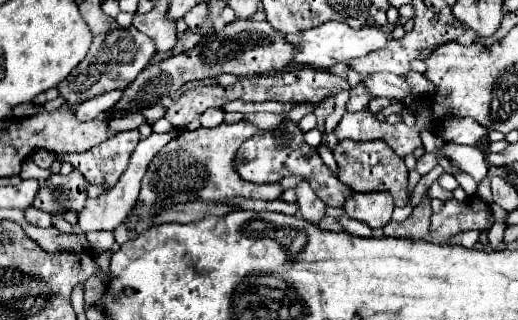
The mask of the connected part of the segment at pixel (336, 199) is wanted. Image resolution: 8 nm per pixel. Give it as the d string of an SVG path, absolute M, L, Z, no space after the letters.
M287 120L287 128L283 128L283 134L273 134L273 132L263 132L263 134L255 134L251 138L247 138L235 158L235 170L239 172L239 176L247 182L253 184L275 184L285 176L301 176L303 180L307 180L311 184L311 188L315 190L315 194L331 208L341 208L345 204L345 200L353 194L353 190L349 186L345 186L321 160L317 148L309 146L305 142L305 132Z

